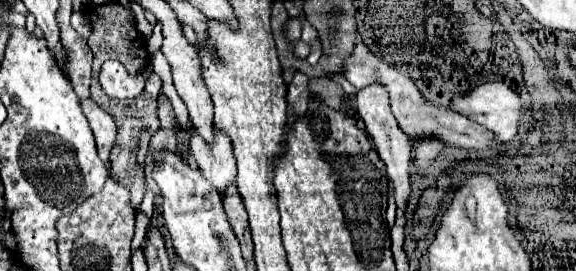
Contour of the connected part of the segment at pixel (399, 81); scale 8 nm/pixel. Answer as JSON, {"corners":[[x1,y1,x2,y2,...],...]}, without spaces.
{"corners":[[359,42,355,46,355,52,351,58,347,58,345,62,345,78,355,86,355,88,365,88,369,84,381,84,387,88,389,96,391,96,391,110,395,120,399,122,401,130,409,136,413,134,433,134,435,138,441,138,445,144,455,146,455,148,465,148,465,150,487,150,487,148,495,148,495,134,487,132,487,128,483,128,481,124,453,112,451,108,441,108,441,106,433,106,431,102,427,102,423,98,423,94,419,92,419,88,415,86,415,82,405,76,403,72,395,70,393,66,389,66,387,62,379,60,363,42]]}

